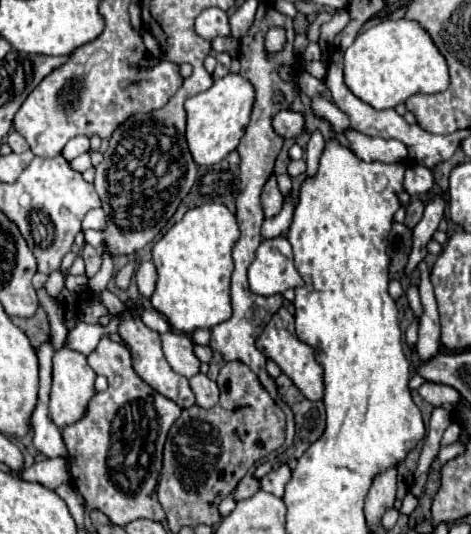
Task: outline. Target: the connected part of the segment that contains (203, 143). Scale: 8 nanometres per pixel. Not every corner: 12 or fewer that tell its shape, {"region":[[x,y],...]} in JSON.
{"region":[[238,73],[186,99],[198,165],[238,147],[256,93]]}

